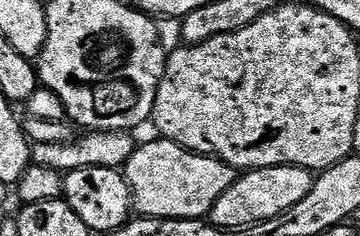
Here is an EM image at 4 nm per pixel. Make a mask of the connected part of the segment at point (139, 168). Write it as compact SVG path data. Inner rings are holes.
M154 139L148 144L140 143L125 166L134 211L140 217L152 220L197 220L206 217L217 198L221 198L221 194L225 194L225 190L229 190L231 183L237 179L236 169L224 160L216 160L214 156L203 156L200 152L191 152L171 140Z

